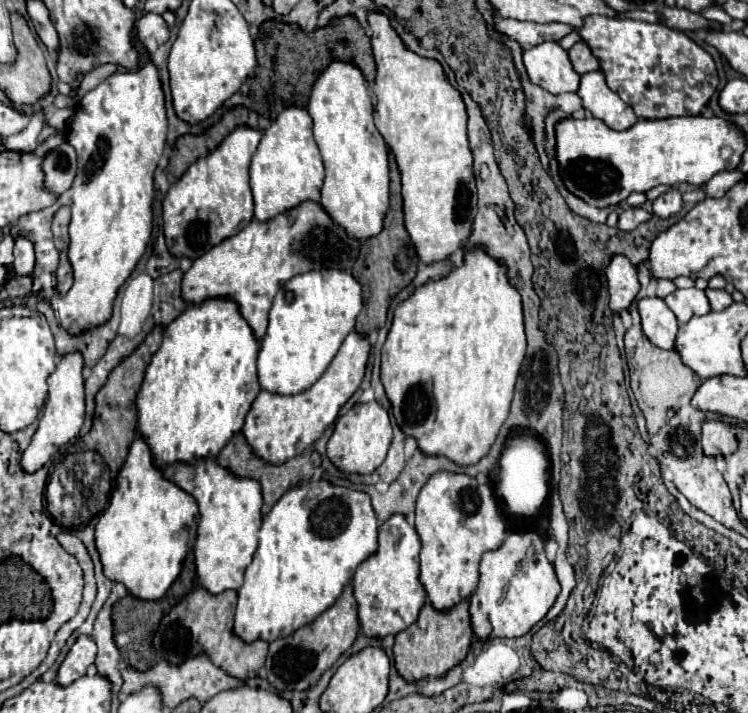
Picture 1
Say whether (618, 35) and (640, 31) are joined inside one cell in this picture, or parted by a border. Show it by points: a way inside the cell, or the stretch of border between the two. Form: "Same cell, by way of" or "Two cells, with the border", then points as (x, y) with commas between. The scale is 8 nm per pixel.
Same cell, by way of (639, 27)

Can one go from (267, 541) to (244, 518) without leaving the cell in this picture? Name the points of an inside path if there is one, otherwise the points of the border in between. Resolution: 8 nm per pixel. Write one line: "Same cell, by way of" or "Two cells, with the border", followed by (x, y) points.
Two cells, with the border (237, 591), (242, 587), (246, 568), (253, 562), (253, 557), (258, 547), (258, 536), (263, 517)

